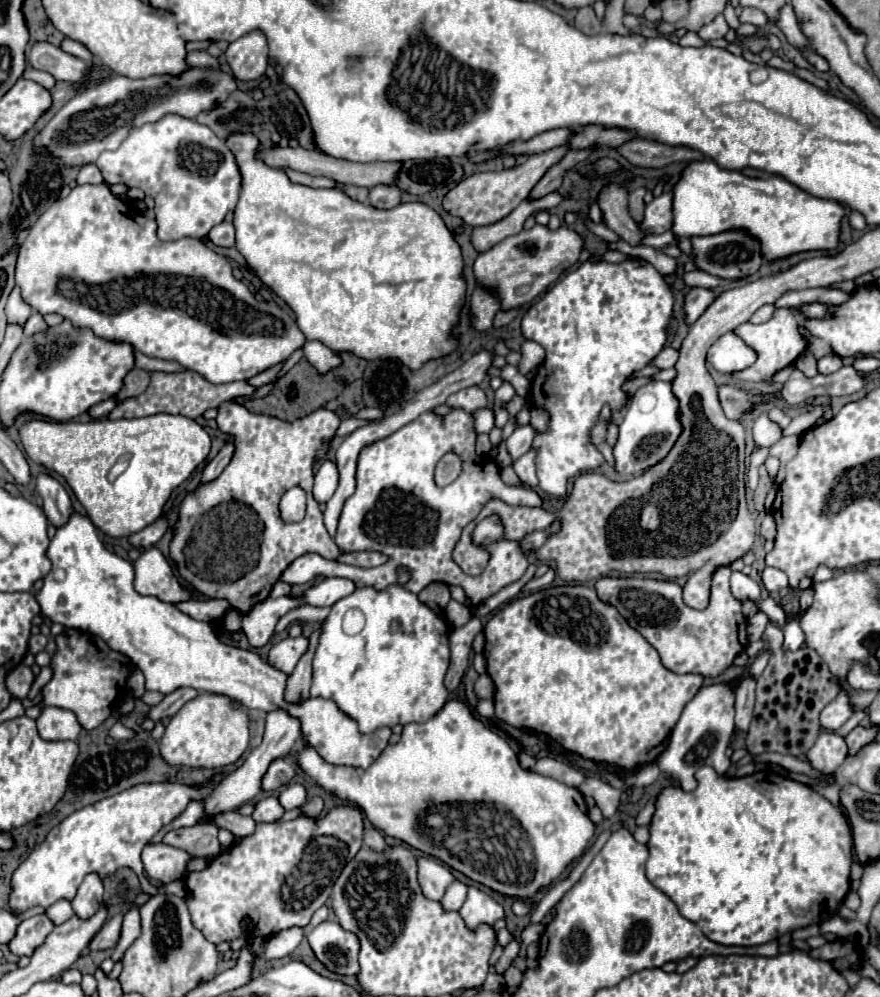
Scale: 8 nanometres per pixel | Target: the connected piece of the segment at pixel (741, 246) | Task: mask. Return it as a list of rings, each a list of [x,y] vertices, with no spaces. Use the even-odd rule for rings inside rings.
[[[731,229],[731,231],[717,233],[717,235],[705,235],[705,237],[691,237],[691,243],[695,249],[693,263],[697,267],[701,267],[701,271],[723,277],[723,279],[753,275],[759,271],[761,263],[765,261],[765,257],[761,255],[759,239],[755,239],[753,235],[749,235],[743,229]]]

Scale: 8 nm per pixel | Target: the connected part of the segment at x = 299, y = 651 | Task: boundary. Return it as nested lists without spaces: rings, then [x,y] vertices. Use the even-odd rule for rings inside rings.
[[[299,635],[295,639],[287,637],[271,647],[269,663],[277,671],[283,671],[285,675],[289,675],[289,673],[293,673],[297,661],[307,653],[307,647],[309,647],[309,639],[305,635]]]

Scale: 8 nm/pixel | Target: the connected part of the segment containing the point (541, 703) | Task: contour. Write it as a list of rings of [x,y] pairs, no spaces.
[[[563,585],[563,587],[547,587],[543,591],[531,593],[527,597],[521,599],[513,599],[511,603],[507,603],[503,607],[503,611],[495,613],[489,623],[485,625],[485,659],[487,659],[487,673],[491,675],[493,683],[495,683],[495,717],[519,727],[519,729],[533,729],[537,733],[545,733],[549,737],[553,737],[557,743],[561,743],[567,751],[577,753],[585,759],[593,759],[593,761],[605,761],[611,765],[619,765],[623,769],[635,769],[647,763],[655,763],[657,757],[665,751],[667,743],[669,743],[669,733],[675,727],[675,723],[679,721],[679,715],[683,711],[683,707],[697,695],[697,691],[703,685],[703,677],[701,675],[677,675],[669,669],[663,667],[659,653],[655,647],[651,647],[639,631],[635,631],[633,627],[629,627],[629,623],[617,613],[617,609],[613,605],[603,603],[595,589],[585,587],[585,585]]]

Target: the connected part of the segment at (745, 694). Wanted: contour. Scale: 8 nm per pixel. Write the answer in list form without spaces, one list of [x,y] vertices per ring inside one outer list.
[[[743,677],[735,689],[735,729],[747,733],[751,717],[753,717],[753,701],[755,701],[755,681]]]

